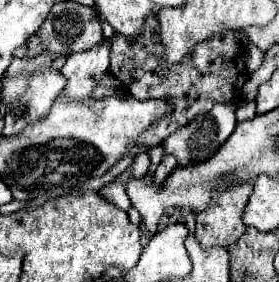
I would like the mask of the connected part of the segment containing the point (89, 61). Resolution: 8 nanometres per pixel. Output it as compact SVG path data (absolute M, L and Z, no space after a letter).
M100 42L96 48L86 52L74 52L68 56L64 68L60 70L68 84L62 94L74 100L86 100L98 86L102 74L110 66L110 42Z

